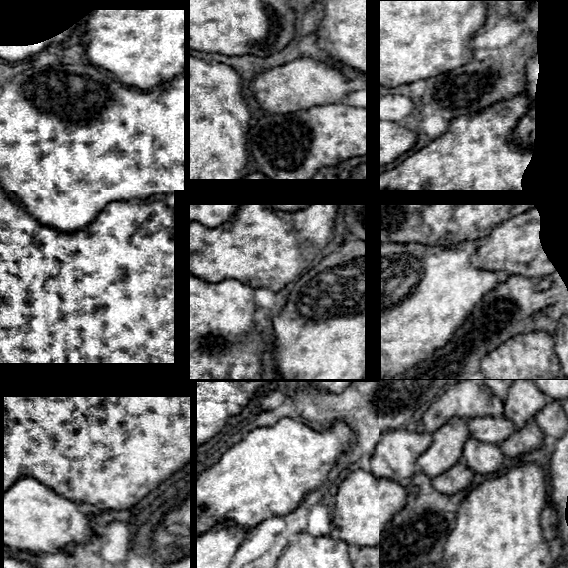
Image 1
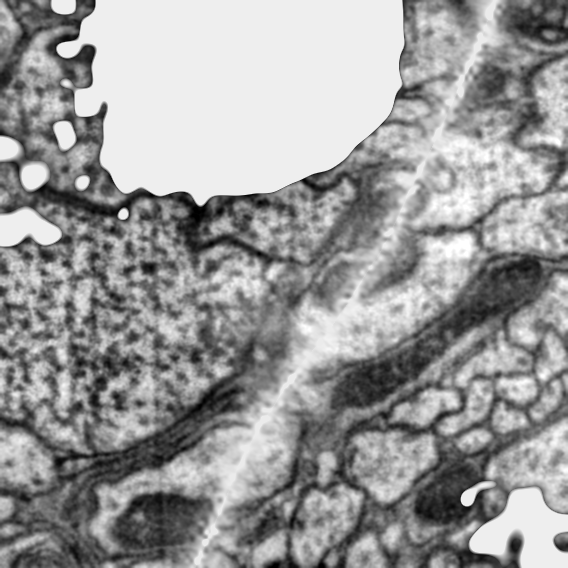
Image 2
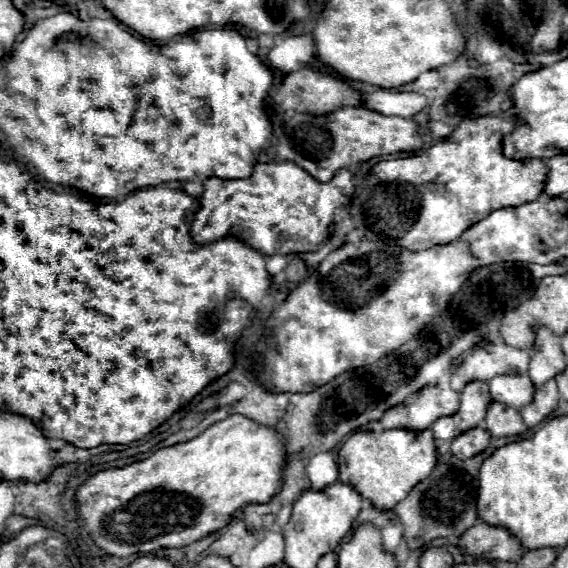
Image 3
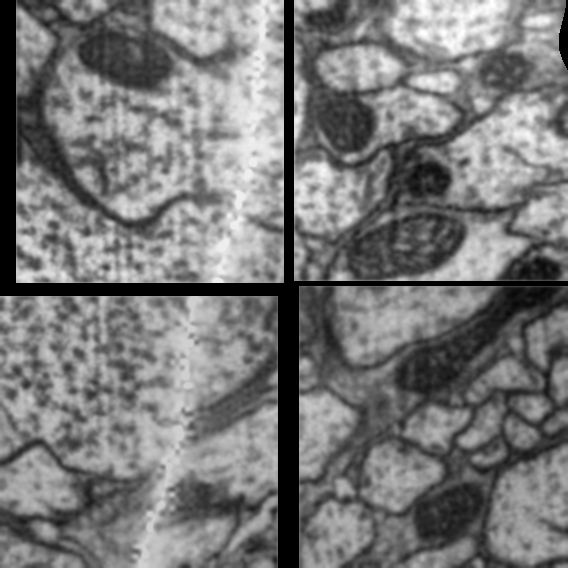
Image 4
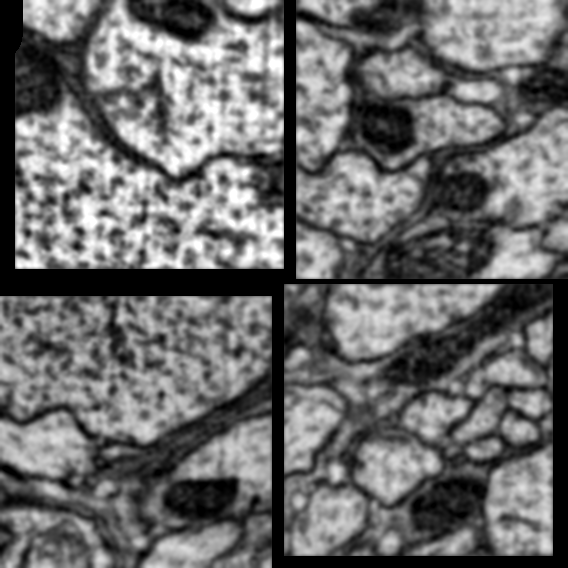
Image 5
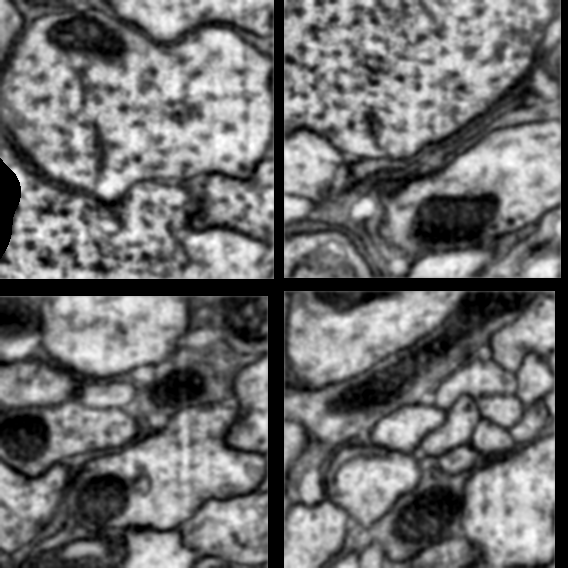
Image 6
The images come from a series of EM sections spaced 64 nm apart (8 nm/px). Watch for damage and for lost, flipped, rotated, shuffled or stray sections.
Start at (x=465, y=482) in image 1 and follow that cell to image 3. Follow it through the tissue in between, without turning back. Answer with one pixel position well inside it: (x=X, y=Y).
(x=469, y=446)

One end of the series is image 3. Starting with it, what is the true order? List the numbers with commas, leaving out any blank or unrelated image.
3, 2, 6, 5, 4, 1

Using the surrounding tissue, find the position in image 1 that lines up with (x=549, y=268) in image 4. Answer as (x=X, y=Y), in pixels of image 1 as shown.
(x=507, y=303)

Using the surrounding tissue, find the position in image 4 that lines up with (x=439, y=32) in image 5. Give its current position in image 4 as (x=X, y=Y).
(x=386, y=25)

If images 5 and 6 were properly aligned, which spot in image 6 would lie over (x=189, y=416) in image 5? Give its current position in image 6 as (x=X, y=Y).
(x=447, y=131)

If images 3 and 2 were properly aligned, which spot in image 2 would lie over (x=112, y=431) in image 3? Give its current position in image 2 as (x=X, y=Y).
(x=108, y=439)

